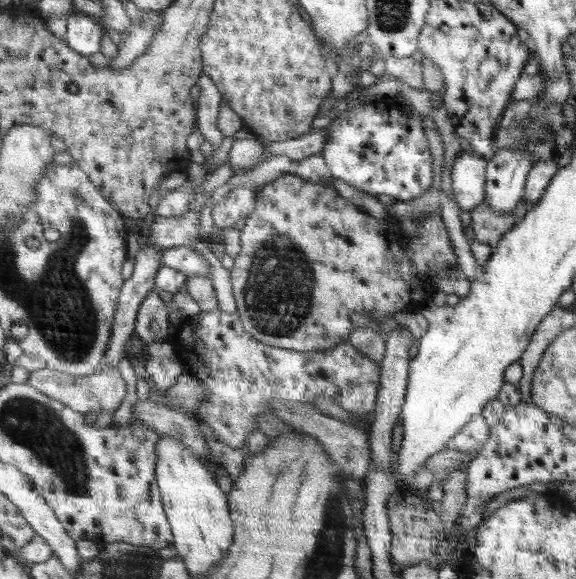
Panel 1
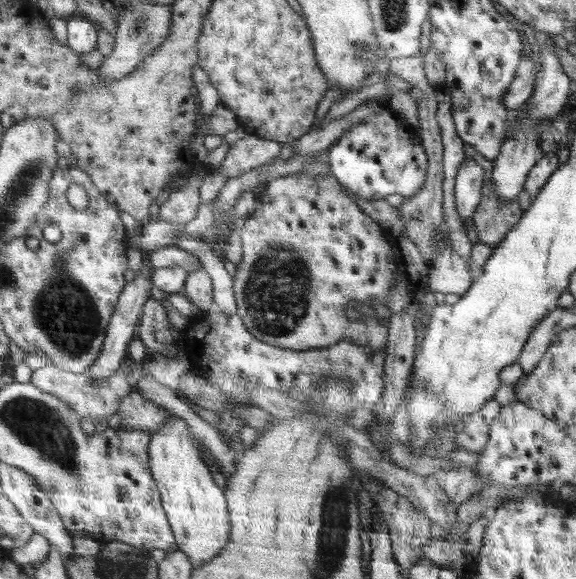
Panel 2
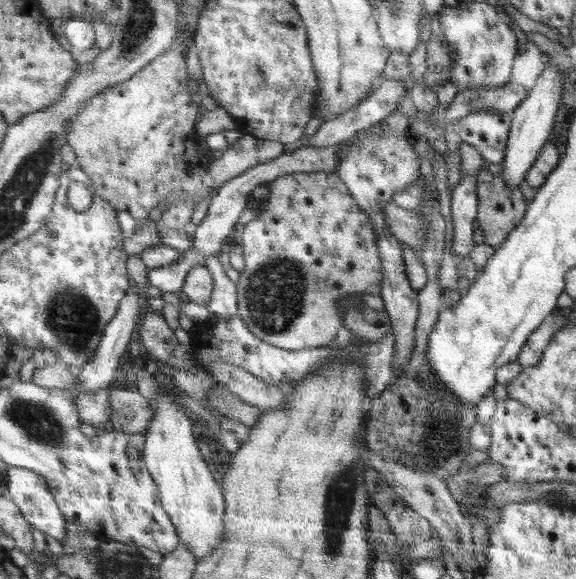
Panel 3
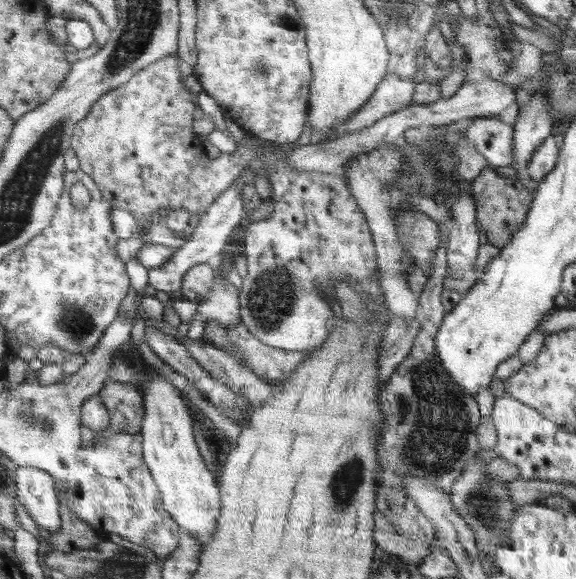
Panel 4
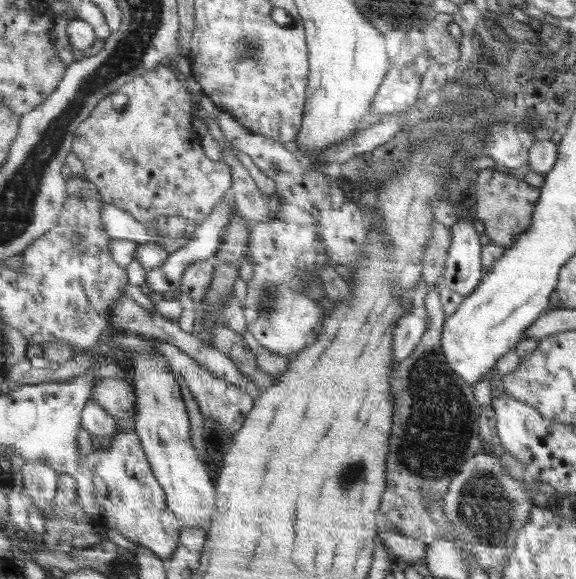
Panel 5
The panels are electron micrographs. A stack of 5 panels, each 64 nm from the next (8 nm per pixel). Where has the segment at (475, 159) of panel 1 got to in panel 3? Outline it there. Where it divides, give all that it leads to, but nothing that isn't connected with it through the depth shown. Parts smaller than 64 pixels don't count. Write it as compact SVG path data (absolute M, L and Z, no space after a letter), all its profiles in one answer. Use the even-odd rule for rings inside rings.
M461 176L459 184L451 190L451 254L459 258L469 258L473 246L471 222L477 218L477 178Z

